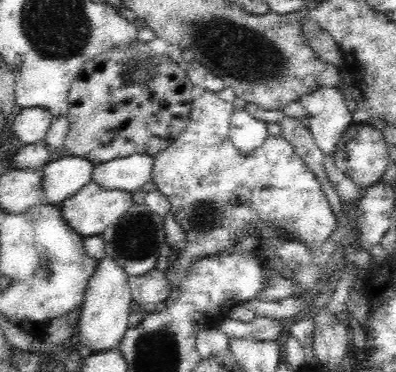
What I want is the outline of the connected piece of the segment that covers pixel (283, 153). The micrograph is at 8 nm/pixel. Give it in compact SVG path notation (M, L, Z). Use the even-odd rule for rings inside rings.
M205 91L202 96L197 100L193 101L192 110L190 112L190 121L186 125L186 130L182 132L177 140L174 140L173 144L170 144L169 148L162 150L160 154L156 154L153 160L153 171L152 171L152 180L158 186L158 190L168 199L170 202L170 212L172 212L172 217L176 219L176 222L180 224L184 234L186 235L186 248L180 250L177 259L170 264L170 266L165 270L165 275L169 278L171 282L171 288L176 288L178 286L178 280L180 280L180 270L184 270L186 266L190 266L192 262L208 256L208 254L218 254L218 252L230 252L230 250L240 250L241 252L251 252L255 254L261 261L262 264L265 264L269 268L269 273L267 278L274 278L281 273L281 268L274 265L273 258L276 256L274 252L274 242L276 240L299 240L306 244L306 246L312 250L316 246L320 246L322 242L325 242L326 238L332 234L333 230L338 226L338 219L334 217L332 213L332 208L328 203L328 199L324 194L321 184L317 181L317 178L314 176L313 172L310 172L310 169L304 164L304 161L294 153L294 148L288 141L283 137L272 137L270 136L260 148L256 148L254 152L250 154L241 154L229 140L229 129L230 121L233 116L233 112L236 109L238 104L232 104L230 102L224 102L220 98L218 93L211 91Z

